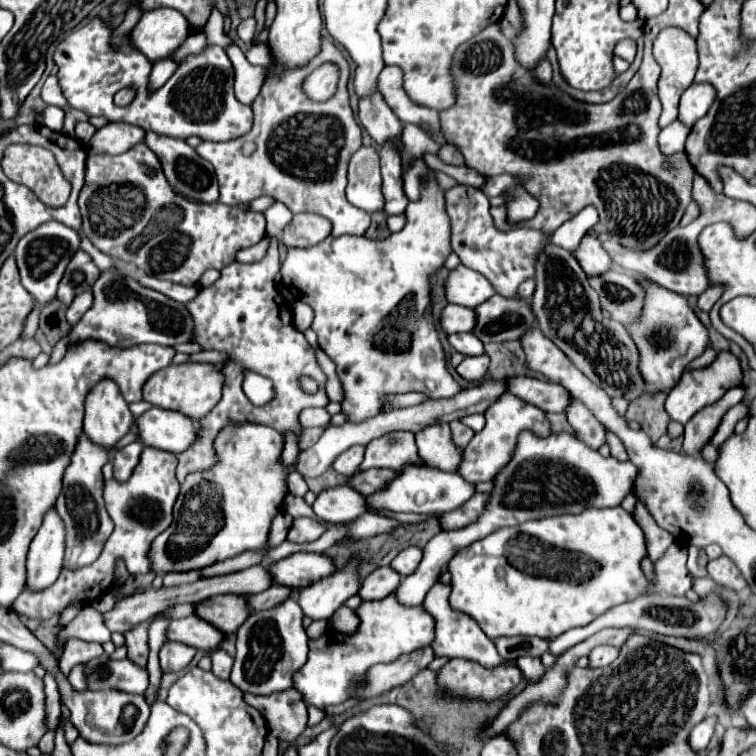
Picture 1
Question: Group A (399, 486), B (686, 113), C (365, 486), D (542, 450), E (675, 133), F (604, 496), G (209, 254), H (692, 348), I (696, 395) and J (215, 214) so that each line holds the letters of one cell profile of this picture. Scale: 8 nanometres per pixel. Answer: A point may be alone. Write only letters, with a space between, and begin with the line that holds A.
A
B
C
D F
E
G J
H
I

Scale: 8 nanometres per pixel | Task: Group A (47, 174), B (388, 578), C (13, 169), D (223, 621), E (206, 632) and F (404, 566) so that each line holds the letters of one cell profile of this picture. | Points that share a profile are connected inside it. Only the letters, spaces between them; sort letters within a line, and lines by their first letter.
A C
B
D
E
F

